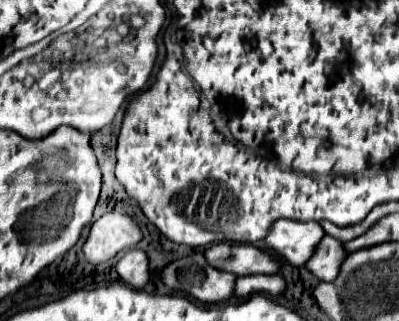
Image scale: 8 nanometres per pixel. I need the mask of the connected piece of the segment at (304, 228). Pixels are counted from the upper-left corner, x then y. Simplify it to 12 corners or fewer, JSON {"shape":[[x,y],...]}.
{"shape":[[276,221],[264,241],[286,263],[310,261],[324,229]]}

